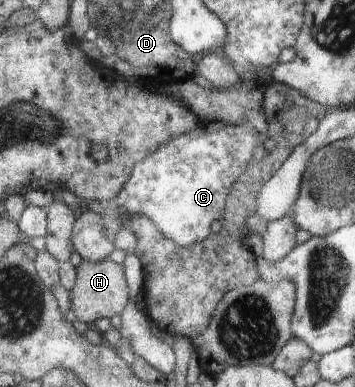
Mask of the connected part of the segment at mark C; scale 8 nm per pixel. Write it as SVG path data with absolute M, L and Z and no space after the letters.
M198 119L197 126L179 136L169 139L157 150L150 152L132 171L125 187L105 204L104 213L95 214L89 209L79 212L74 230L74 243L84 260L91 262L110 261L114 253L118 253L114 240L120 230L130 229L128 218L144 216L153 221L157 228L176 242L179 246L188 247L212 235L213 230L223 219L228 204L230 191L239 177L245 173L252 160L254 147L258 143L258 132L248 121L246 124L225 124L218 121L202 122Z

